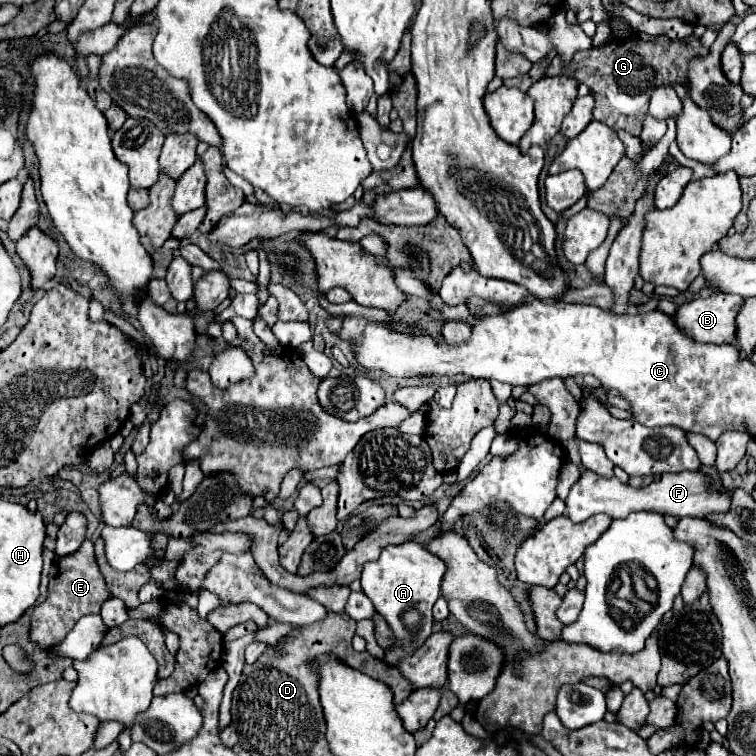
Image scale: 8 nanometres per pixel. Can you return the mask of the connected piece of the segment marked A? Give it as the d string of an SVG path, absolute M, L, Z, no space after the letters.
M410 541L404 545L390 545L382 549L378 561L366 563L360 583L362 591L372 599L376 611L386 619L390 629L396 635L398 645L386 651L384 661L396 665L400 657L406 653L414 653L426 637L432 633L432 605L440 597L440 583L444 575L444 561L436 559L436 555L428 553L420 543Z

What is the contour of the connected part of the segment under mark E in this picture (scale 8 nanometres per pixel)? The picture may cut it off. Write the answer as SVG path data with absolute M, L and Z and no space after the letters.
M86 539L80 549L68 557L56 559L52 571L50 571L50 583L48 583L48 597L44 603L36 605L32 609L32 641L40 643L42 647L52 647L58 641L62 641L76 621L90 613L100 613L100 607L104 601L108 601L112 593L106 587L106 581L98 569L96 555L94 555L94 543Z

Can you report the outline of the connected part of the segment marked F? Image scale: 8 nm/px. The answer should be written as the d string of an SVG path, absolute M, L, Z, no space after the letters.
M584 471L580 481L570 489L570 495L566 499L566 515L574 521L586 521L590 515L606 513L612 519L626 517L634 511L656 511L662 515L676 515L676 517L704 517L706 513L718 513L728 507L726 499L730 497L730 489L712 489L708 487L706 477L696 473L666 473L660 479L656 479L652 485L634 489L630 485L622 485L616 477L604 479L592 471Z

